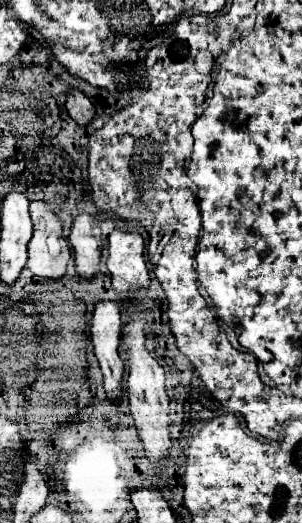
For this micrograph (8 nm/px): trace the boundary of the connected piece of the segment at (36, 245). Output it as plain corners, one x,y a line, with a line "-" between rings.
30,202
32,240
28,242
26,266
44,280
60,280
70,260
68,240
62,236
62,224
44,202

